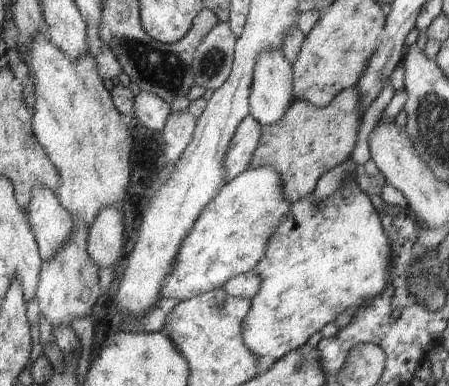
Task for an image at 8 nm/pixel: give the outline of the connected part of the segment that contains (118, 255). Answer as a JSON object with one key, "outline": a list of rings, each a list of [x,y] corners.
{"outline":[[[106,206],[94,218],[87,235],[87,252],[99,269],[122,264],[126,253],[122,233],[122,212],[118,207]]]}

